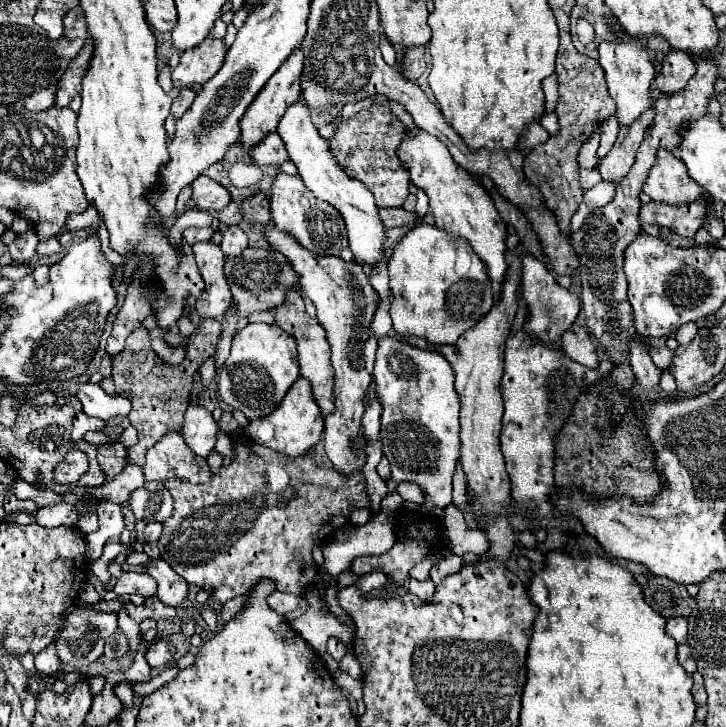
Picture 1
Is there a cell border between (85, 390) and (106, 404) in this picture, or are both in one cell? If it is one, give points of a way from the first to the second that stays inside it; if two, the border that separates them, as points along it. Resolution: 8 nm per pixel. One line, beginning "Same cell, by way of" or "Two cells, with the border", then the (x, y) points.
Same cell, by way of (89, 391)

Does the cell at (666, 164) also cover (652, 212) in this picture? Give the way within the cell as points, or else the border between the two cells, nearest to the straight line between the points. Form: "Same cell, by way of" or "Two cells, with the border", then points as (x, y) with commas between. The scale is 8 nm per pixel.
Two cells, with the border (652, 200), (659, 203), (668, 203), (669, 205), (679, 206), (680, 204), (694, 203), (697, 202), (699, 199), (707, 197)

